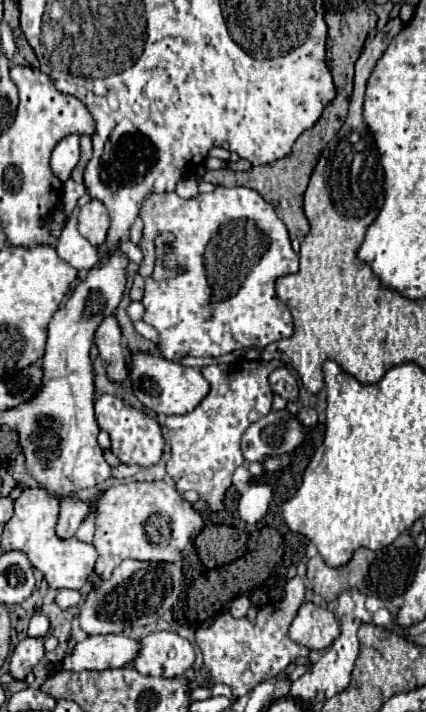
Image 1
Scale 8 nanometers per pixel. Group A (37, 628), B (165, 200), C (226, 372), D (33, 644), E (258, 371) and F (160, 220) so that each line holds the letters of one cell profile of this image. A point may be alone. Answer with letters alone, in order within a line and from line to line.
A
B F
C E
D

